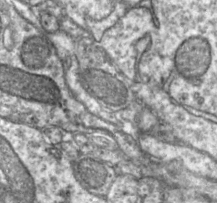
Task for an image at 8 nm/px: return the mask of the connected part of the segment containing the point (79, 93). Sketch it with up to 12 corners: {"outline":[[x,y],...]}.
{"outline":[[62,30],[46,34],[62,63],[67,87],[89,112],[121,128],[80,82],[76,39]]}

